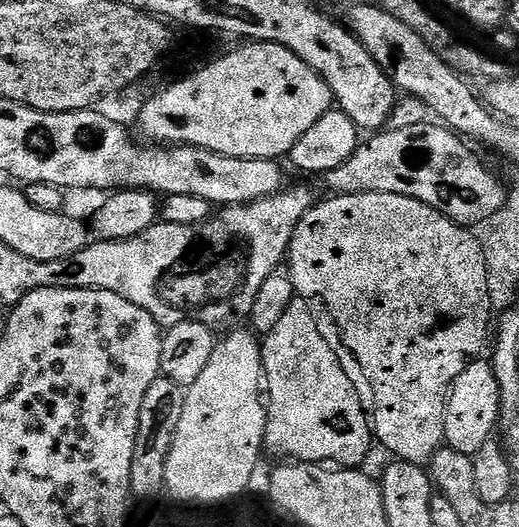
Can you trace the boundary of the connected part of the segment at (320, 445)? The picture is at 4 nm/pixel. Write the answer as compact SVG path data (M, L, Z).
M303 298L292 300L286 310L286 314L282 314L278 326L274 326L274 330L270 330L270 334L263 337L262 351L264 354L264 379L266 381L266 411L268 413L268 425L264 431L264 446L269 453L272 451L274 455L284 456L280 458L287 458L292 462L303 462L305 464L331 462L336 466L355 469L357 466L363 465L360 463L367 458L372 444L374 448L374 433L370 423L370 412L369 409L364 409L364 404L360 401L360 392L356 389L355 382L348 377L348 372L340 365L340 360L336 357L335 350L332 349L331 344L324 338L324 332L320 329L320 324L316 321L312 308L313 305Z

